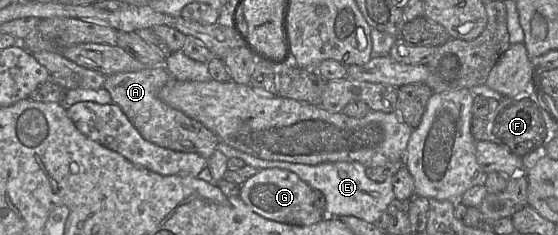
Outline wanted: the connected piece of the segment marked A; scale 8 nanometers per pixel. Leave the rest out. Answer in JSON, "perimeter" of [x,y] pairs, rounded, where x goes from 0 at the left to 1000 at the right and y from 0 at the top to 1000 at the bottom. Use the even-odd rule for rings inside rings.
{"perimeter":[[[296,281],[265,285],[244,306],[194,319],[185,374],[197,396],[203,438],[217,460],[256,587],[292,630],[346,647],[373,677],[387,638],[392,587],[362,523],[297,447],[281,409],[283,387],[306,336]]]}

